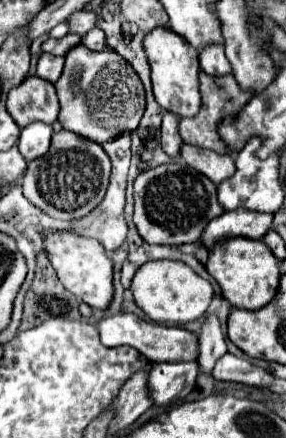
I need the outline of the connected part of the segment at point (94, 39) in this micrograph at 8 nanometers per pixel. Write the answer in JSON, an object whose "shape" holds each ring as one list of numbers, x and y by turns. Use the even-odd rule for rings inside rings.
{"shape":[[93,27,83,39,81,39,83,45,87,45,91,51,103,51,107,45,105,45,105,33,101,33,97,27]]}

